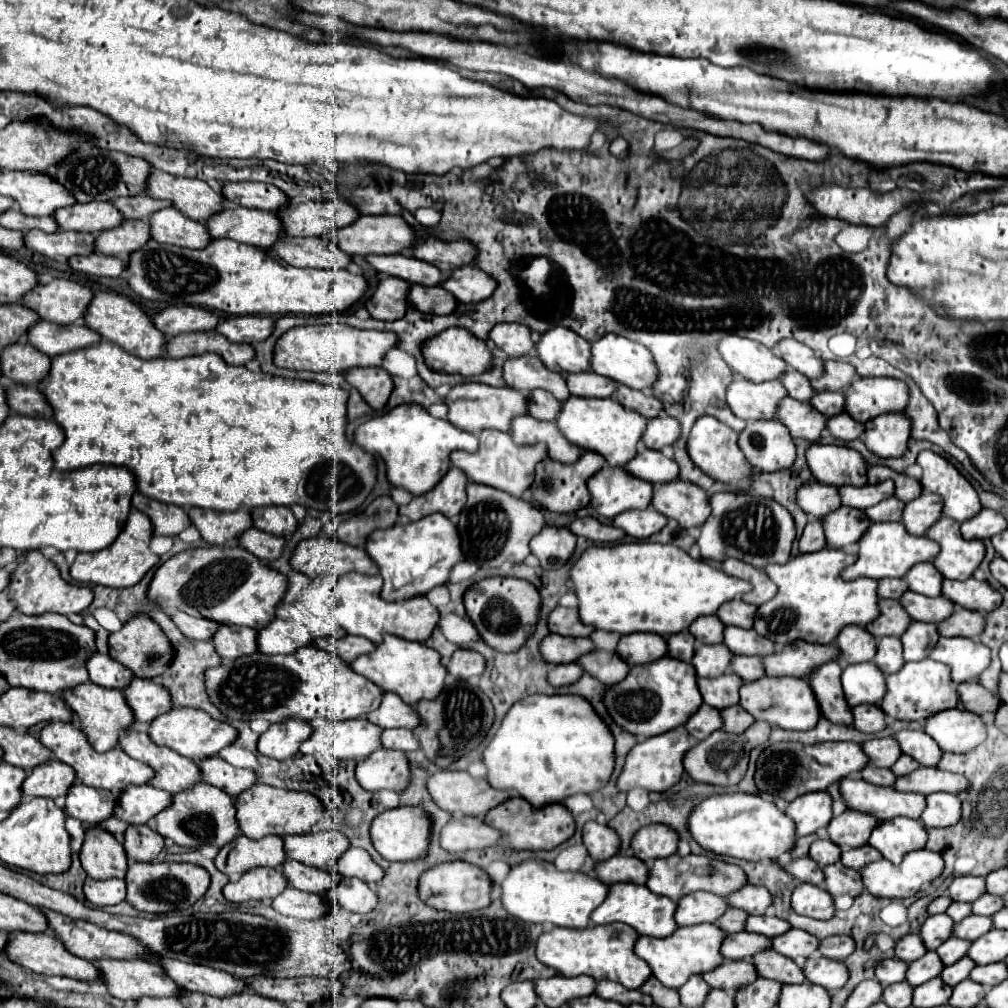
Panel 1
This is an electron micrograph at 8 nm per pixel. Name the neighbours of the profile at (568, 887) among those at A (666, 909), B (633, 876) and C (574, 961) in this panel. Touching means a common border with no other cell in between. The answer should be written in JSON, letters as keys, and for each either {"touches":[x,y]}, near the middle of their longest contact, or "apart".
{"A":{"touches":[598,905]},"B":{"touches":[601,881]},"C":{"touches":[570,927]}}

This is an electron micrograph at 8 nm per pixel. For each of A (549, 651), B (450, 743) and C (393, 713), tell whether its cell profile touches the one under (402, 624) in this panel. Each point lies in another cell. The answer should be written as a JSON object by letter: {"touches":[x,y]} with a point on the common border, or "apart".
{"A":"apart","B":"apart","C":"apart"}

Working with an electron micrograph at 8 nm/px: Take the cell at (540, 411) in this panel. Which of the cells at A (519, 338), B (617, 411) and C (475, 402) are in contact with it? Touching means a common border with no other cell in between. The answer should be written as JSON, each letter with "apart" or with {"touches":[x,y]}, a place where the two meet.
{"A":"apart","B":{"touches":[558,412]},"C":{"touches":[527,403]}}

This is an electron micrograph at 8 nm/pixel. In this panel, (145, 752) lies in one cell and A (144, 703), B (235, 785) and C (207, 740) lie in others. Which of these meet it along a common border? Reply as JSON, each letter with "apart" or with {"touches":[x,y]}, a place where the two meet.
{"A":{"touches":[139,730]},"B":{"touches":[199,770]},"C":{"touches":[170,748]}}

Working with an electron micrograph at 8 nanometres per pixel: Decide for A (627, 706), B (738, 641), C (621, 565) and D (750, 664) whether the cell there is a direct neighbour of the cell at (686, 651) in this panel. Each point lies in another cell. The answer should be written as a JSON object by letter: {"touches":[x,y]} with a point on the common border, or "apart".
{"A":{"touches":[678,658]},"B":"apart","C":{"touches":[676,633]},"D":"apart"}

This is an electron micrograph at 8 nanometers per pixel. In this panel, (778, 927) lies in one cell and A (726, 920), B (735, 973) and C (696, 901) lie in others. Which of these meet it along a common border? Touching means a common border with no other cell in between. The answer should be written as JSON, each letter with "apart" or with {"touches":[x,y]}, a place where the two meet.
{"A":{"touches":[744,922]},"B":"apart","C":"apart"}

